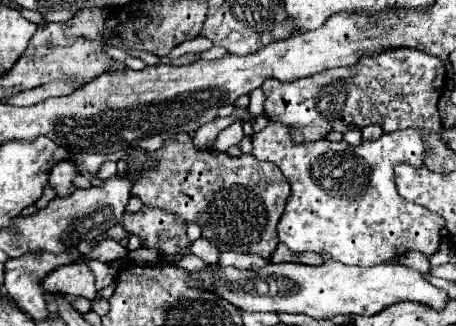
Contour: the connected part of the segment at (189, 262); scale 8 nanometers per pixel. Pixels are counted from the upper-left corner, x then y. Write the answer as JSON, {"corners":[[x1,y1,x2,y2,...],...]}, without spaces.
{"corners":[[190,254,190,256,182,258,180,262,176,262,176,266,186,268,186,270,190,270,190,272,200,272,200,270,210,268,210,264,206,264,202,258,198,258,198,256,194,256,194,254]]}

